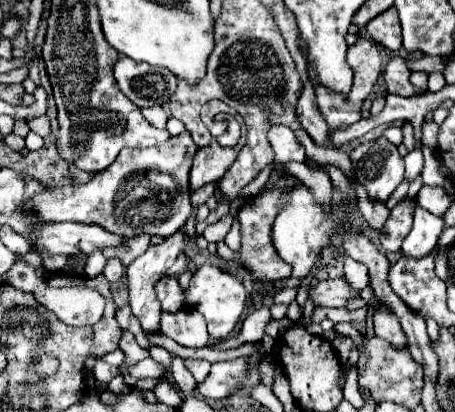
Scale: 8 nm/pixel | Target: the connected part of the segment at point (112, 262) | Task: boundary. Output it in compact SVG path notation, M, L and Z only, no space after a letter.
M108 259L106 261L106 267L104 267L104 277L108 279L108 283L110 285L122 285L124 283L124 265L122 265L122 261L120 259Z

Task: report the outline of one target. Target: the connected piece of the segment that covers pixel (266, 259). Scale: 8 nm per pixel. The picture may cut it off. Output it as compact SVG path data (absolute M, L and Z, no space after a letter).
M284 175L280 181L274 183L272 189L268 189L258 201L246 201L238 213L238 219L240 219L240 233L242 233L242 245L240 245L240 261L242 265L246 267L248 275L252 277L252 281L260 281L260 283L270 283L270 281L276 281L276 279L286 279L290 277L290 265L286 265L276 249L272 247L270 243L270 227L274 223L274 217L278 213L278 209L282 207L282 199L280 199L280 193L282 191L288 191L294 187L294 177L290 175Z

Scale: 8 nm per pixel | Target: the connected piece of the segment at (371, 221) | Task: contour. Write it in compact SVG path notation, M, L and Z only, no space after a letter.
M356 187L356 197L358 197L358 209L364 215L364 219L368 221L368 225L372 229L382 229L390 217L390 209L384 203L378 201L370 201L368 193L362 187Z

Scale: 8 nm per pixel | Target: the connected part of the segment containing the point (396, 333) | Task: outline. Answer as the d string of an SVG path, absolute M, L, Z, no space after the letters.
M386 307L380 313L374 313L374 333L384 339L390 341L390 345L394 345L394 349L400 349L402 345L406 345L406 333L402 333L402 325L398 321L398 317L388 311Z

